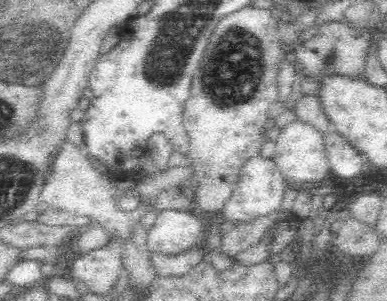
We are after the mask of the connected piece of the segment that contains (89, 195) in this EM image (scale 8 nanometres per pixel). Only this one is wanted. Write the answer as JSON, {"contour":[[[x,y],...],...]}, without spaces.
{"contour":[[[65,145],[64,149],[56,158],[56,167],[52,168],[52,174],[48,176],[48,182],[44,184],[42,192],[42,202],[51,204],[55,208],[63,208],[69,212],[75,212],[79,216],[89,216],[95,218],[95,222],[101,222],[100,226],[105,226],[104,229],[111,234],[118,232],[120,236],[127,236],[131,220],[135,216],[143,215],[143,210],[122,211],[118,206],[118,201],[111,197],[111,188],[107,176],[103,178],[95,168],[89,166],[87,155],[79,152],[77,147],[73,145]]]}

